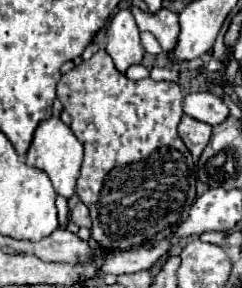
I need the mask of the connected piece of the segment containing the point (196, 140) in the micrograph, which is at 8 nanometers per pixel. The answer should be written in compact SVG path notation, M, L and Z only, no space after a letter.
M182 116L182 122L178 126L178 134L184 140L186 148L192 152L192 156L200 156L206 148L206 142L210 142L212 128L200 120L194 120L190 116Z

